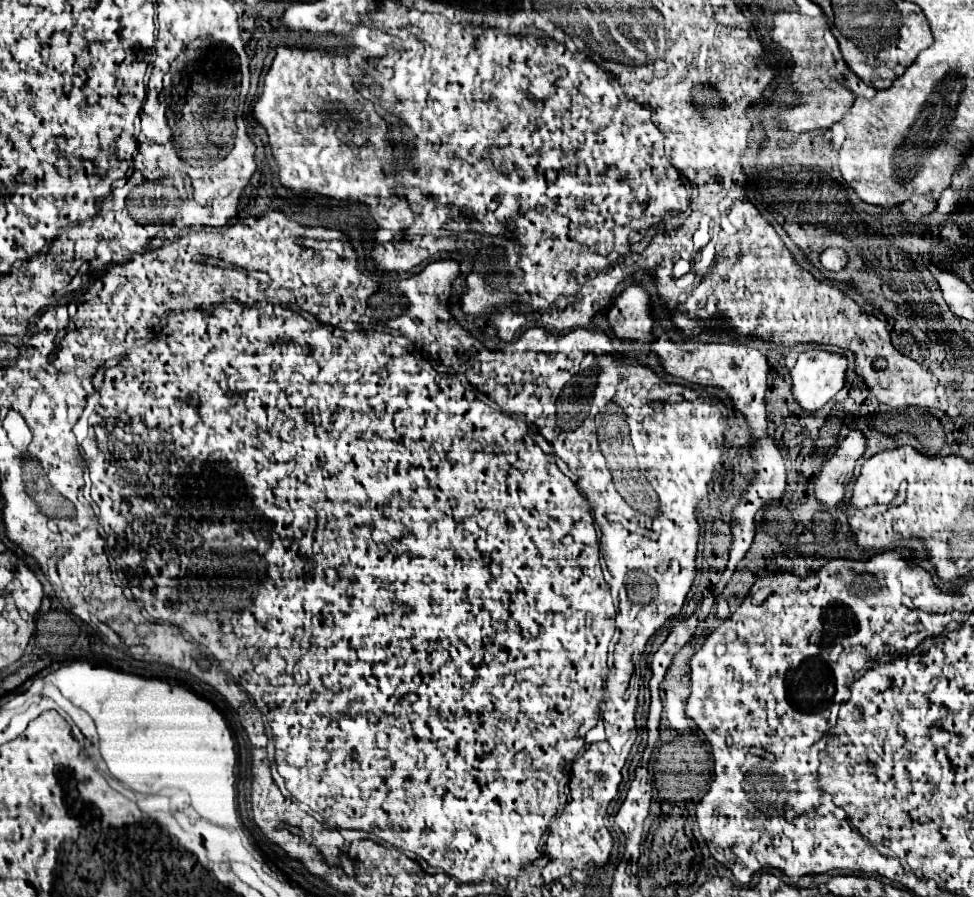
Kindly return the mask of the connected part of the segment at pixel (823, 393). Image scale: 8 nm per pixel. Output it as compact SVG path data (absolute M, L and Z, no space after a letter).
M815 346L809 348L807 352L801 352L795 366L791 368L795 402L809 412L819 410L845 386L845 378L847 378L845 374L847 374L847 356L837 354L837 352L827 352Z

